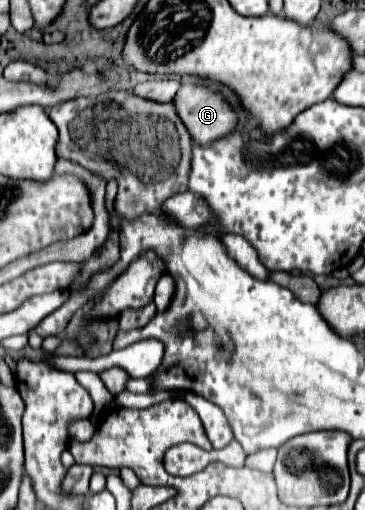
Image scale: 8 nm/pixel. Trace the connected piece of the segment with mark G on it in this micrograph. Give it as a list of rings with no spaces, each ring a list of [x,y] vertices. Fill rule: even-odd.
[[[183,84],[175,98],[173,98],[173,106],[177,110],[177,116],[181,118],[181,122],[187,126],[191,138],[195,142],[199,142],[201,146],[209,146],[215,140],[225,138],[227,134],[233,132],[235,124],[237,124],[237,116],[233,112],[233,108],[225,102],[223,96],[219,96],[217,92],[205,88],[205,86],[197,86],[197,84]]]

